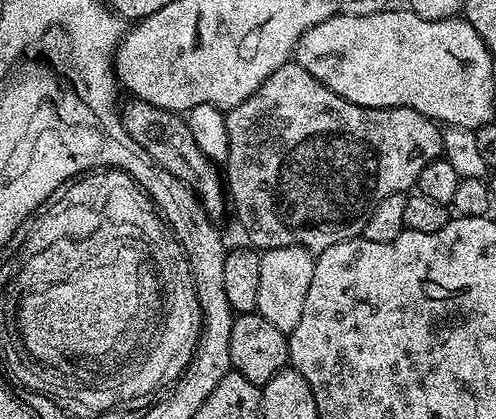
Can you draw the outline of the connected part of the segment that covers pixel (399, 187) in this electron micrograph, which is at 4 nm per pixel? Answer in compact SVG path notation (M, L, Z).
M295 62L283 64L246 102L227 109L226 112L226 134L229 138L228 159L228 180L226 176L226 192L230 197L230 208L236 211L244 232L248 235L247 243L257 250L270 248L285 248L286 246L298 246L307 252L319 254L334 246L338 242L357 239L363 233L366 222L378 202L395 192L407 193L415 185L418 174L430 166L430 162L441 159L444 150L444 137L436 121L428 120L422 114L418 114L409 108L363 108L357 104L346 102L338 94L320 84L302 66Z

